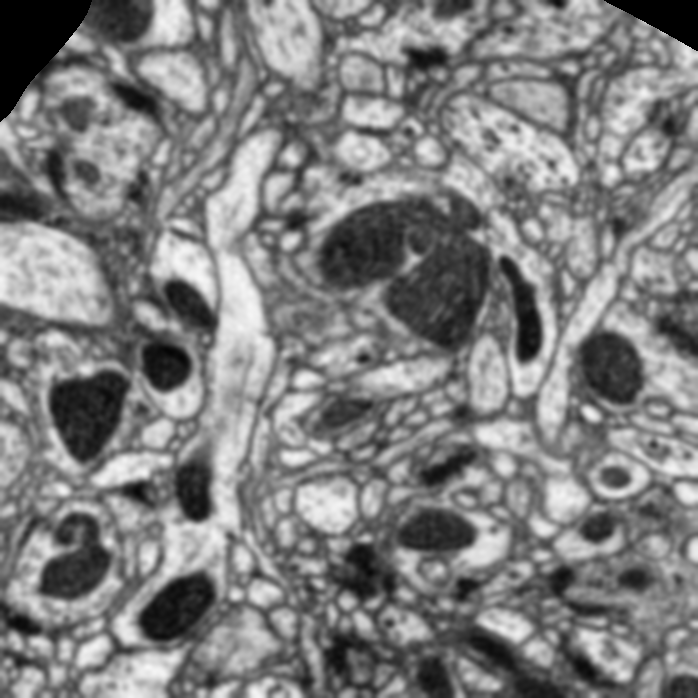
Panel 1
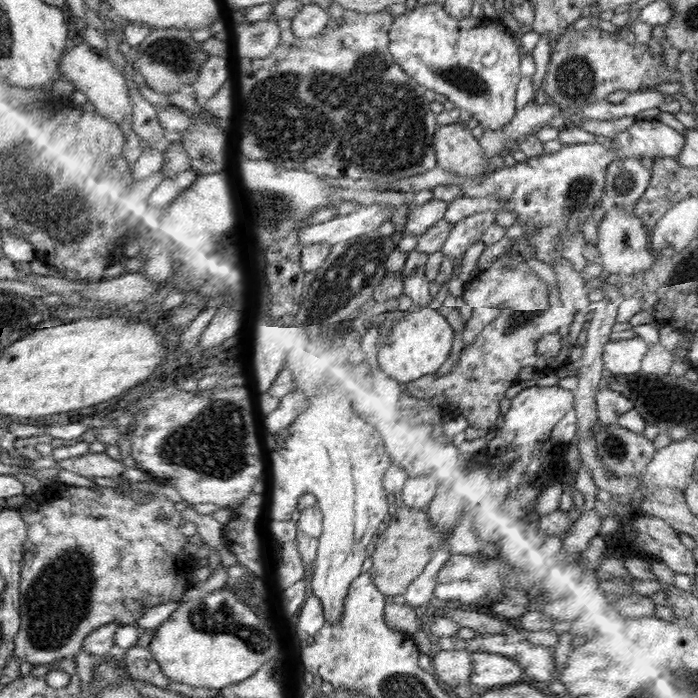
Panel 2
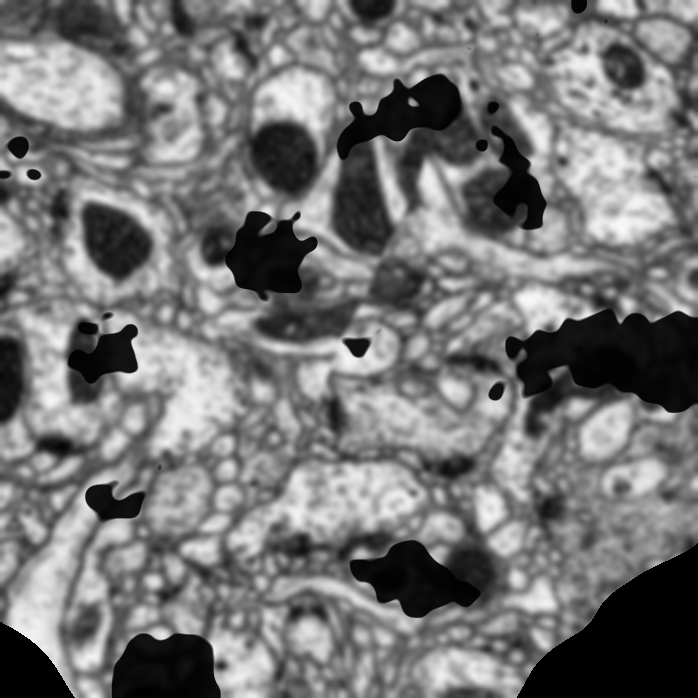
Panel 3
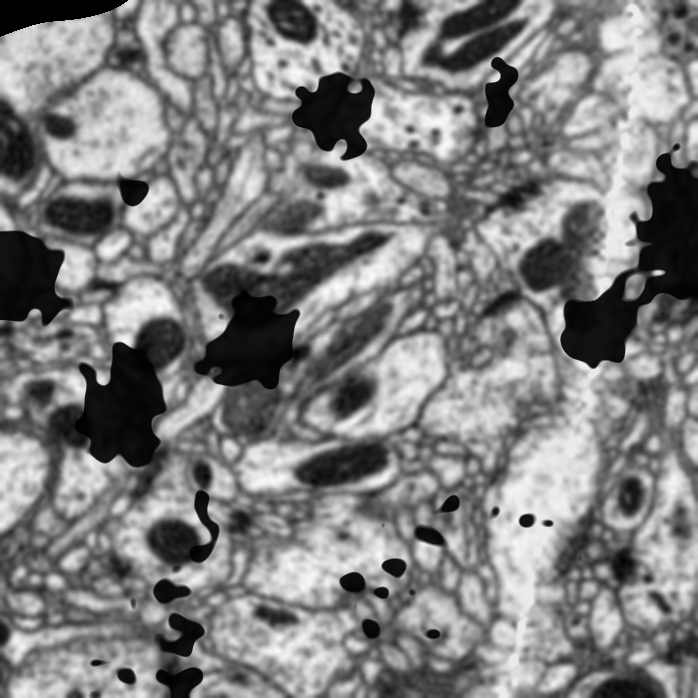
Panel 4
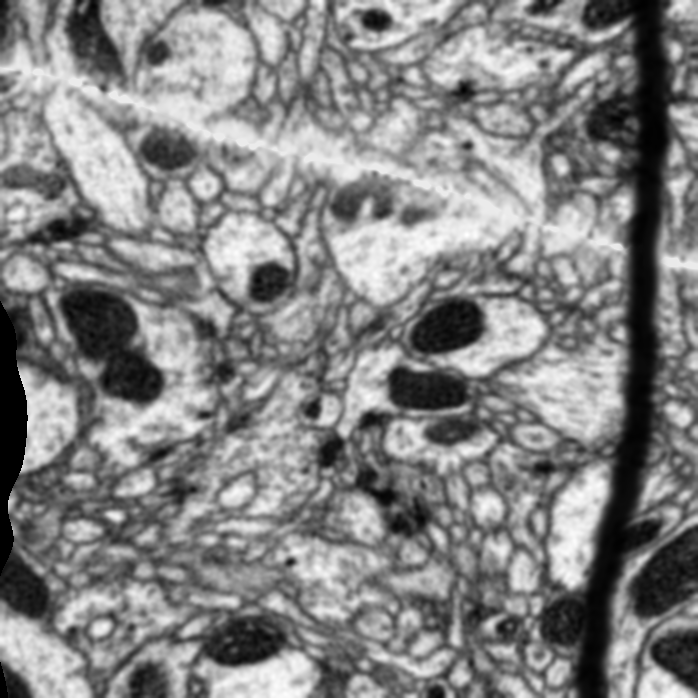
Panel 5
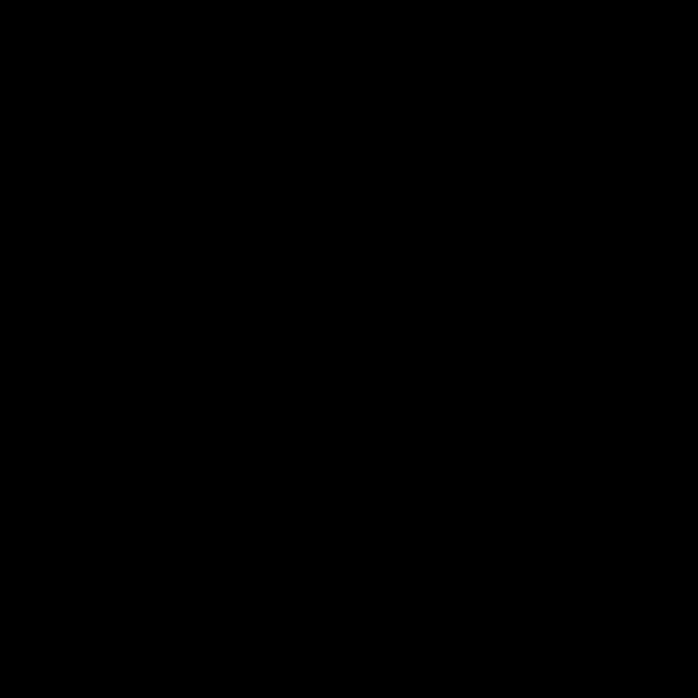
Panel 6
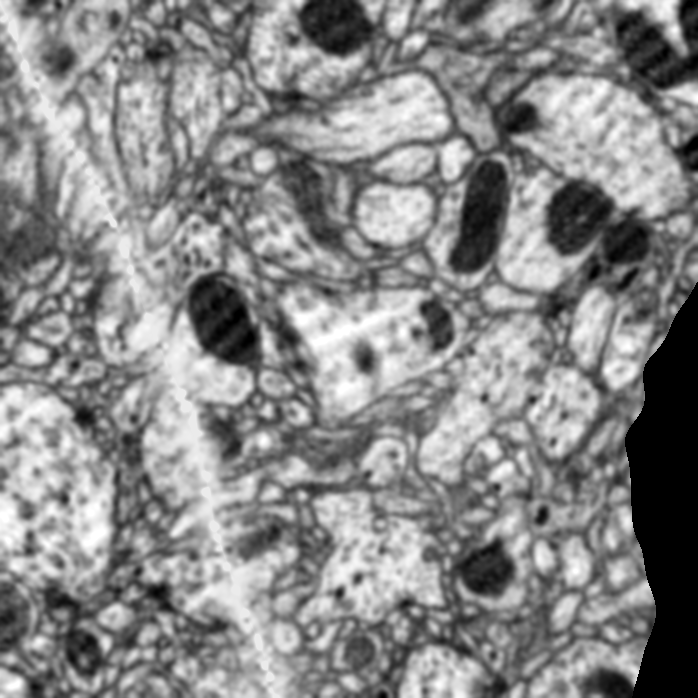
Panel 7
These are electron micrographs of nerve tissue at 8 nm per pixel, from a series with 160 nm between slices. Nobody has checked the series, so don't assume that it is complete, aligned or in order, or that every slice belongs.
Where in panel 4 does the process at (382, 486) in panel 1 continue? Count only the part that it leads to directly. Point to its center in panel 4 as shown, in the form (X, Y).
(441, 249)

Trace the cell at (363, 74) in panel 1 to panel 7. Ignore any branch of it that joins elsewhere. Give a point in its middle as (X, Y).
(591, 318)

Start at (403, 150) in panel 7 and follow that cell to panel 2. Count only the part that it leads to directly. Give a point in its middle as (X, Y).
(104, 84)

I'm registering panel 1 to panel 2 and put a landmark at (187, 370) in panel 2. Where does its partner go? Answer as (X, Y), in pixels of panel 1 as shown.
(97, 328)

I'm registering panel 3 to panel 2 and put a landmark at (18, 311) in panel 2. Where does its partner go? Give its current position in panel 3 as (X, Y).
(114, 34)

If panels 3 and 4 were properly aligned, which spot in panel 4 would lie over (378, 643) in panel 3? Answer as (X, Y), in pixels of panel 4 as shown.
(686, 514)

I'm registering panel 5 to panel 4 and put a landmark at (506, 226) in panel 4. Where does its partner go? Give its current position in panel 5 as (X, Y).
(603, 203)

